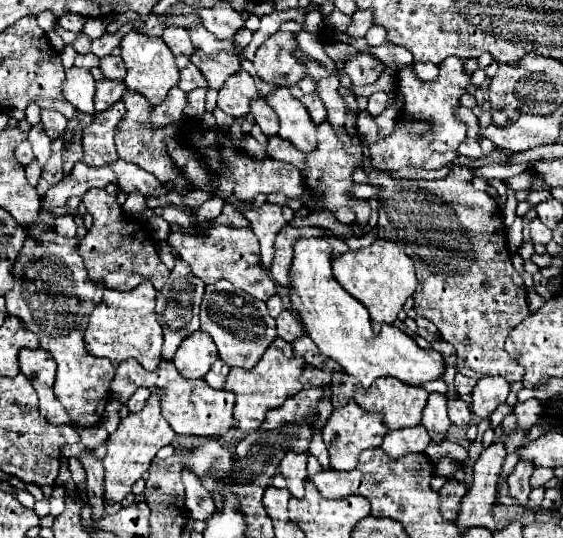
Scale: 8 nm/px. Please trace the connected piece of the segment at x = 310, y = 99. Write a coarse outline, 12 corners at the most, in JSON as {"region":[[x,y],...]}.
{"region":[[317,94],[301,96],[315,124],[325,122],[323,102]]}

